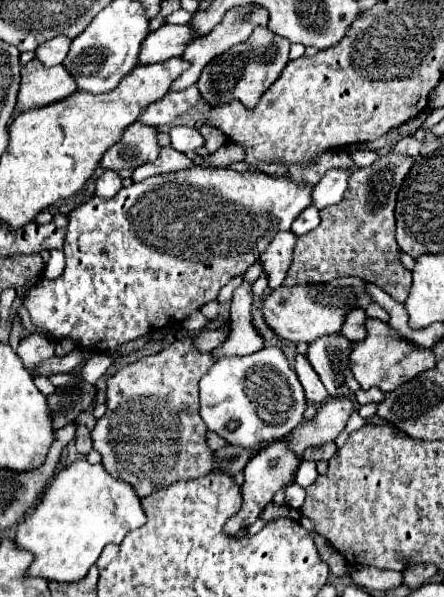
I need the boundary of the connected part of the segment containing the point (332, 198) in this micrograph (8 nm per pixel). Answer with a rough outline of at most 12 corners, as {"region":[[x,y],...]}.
{"region":[[331,169],[313,187],[317,209],[341,201],[349,171]]}

